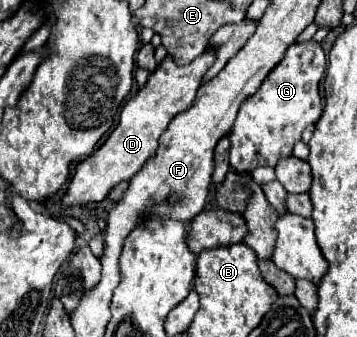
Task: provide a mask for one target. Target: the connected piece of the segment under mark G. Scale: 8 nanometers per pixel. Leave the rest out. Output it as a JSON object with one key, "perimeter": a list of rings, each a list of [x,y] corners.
{"perimeter":[[[294,42],[284,60],[264,78],[258,92],[242,102],[234,128],[230,130],[230,164],[238,172],[248,172],[258,166],[274,168],[278,160],[292,156],[294,144],[308,126],[314,126],[322,116],[320,80],[326,72],[326,54],[320,42]]]}

